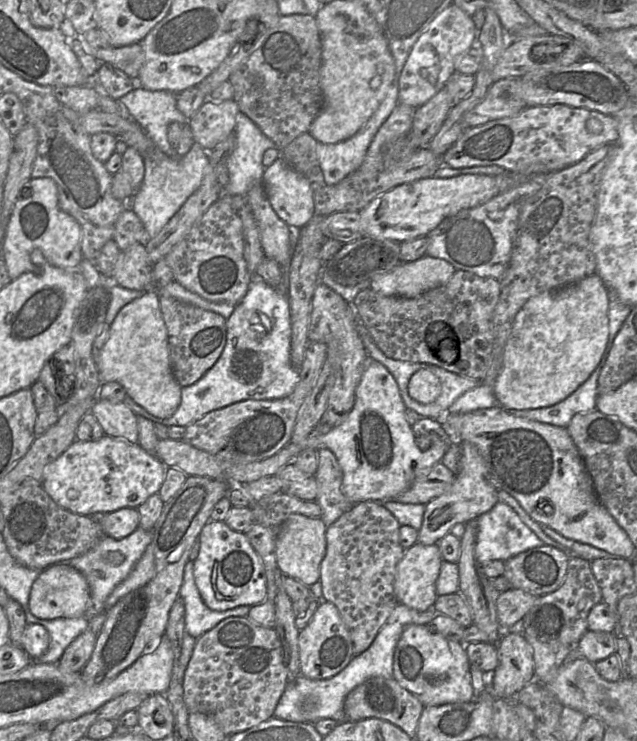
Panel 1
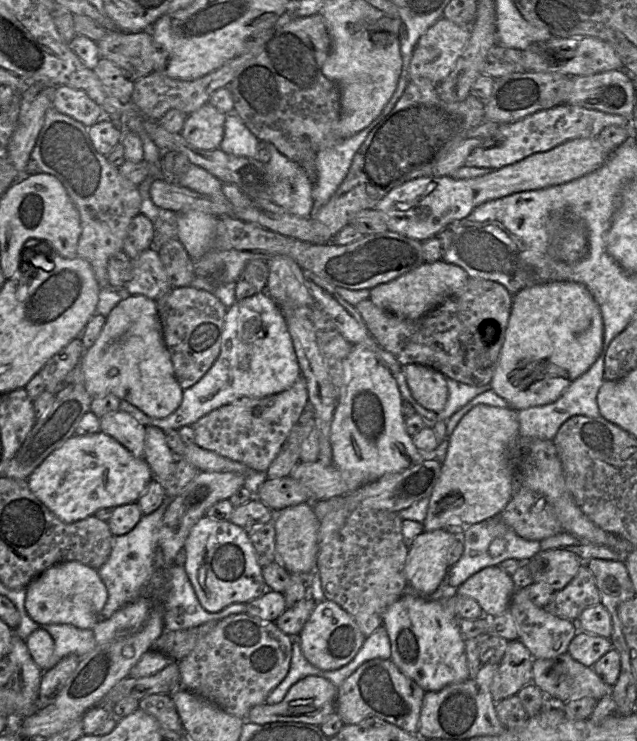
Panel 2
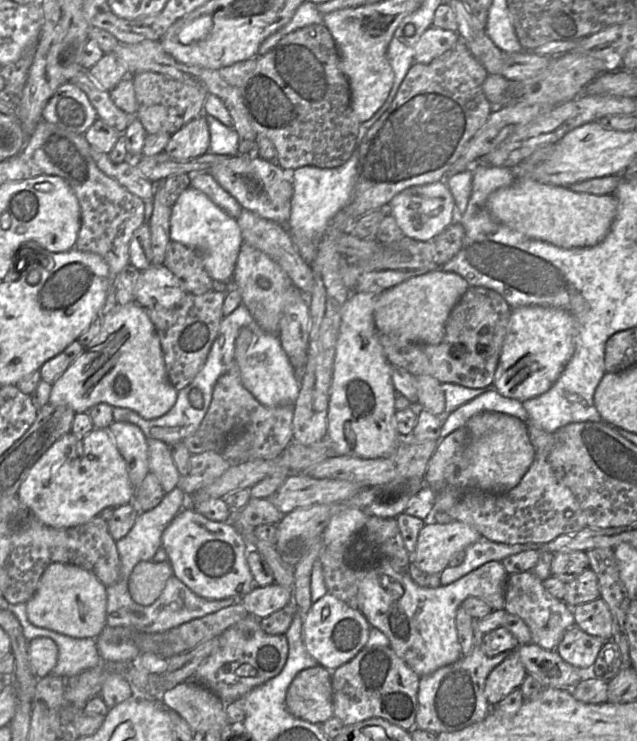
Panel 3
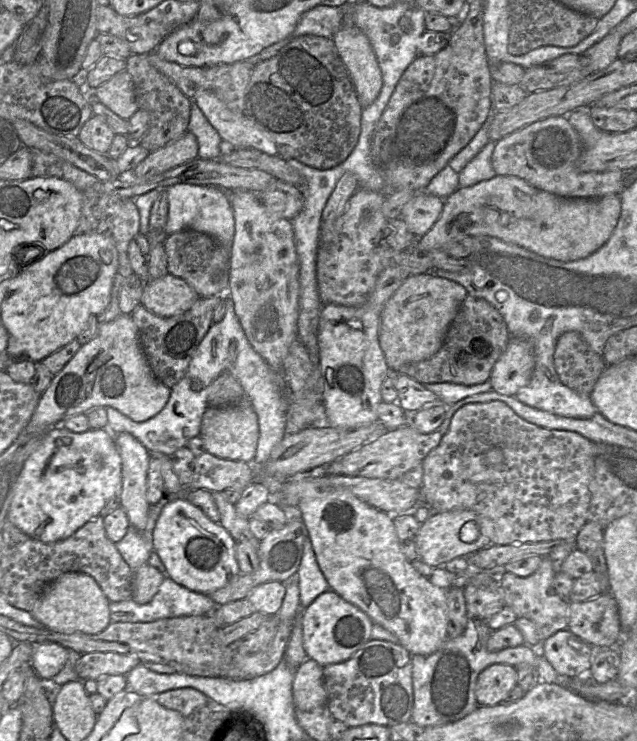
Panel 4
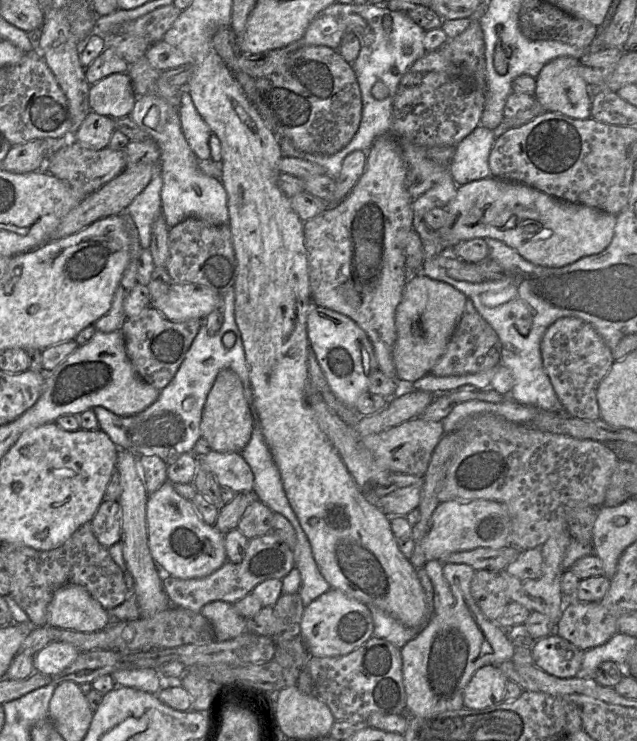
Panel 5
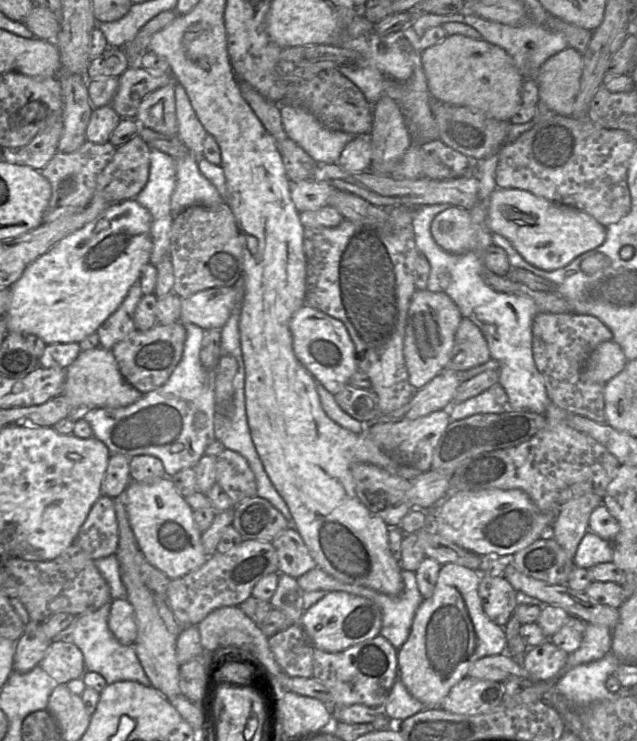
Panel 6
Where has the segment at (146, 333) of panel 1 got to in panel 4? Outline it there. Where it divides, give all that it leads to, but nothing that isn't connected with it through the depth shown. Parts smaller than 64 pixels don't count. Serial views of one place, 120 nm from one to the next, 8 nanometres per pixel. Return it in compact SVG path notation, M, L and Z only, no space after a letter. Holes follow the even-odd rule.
M121 314L113 321L99 324L95 337L82 345L63 369L53 376L23 433L44 434L53 426L61 426L68 417L86 414L97 407L112 407L135 422L143 422L165 407L170 394L171 389L157 380L149 366L131 315Z

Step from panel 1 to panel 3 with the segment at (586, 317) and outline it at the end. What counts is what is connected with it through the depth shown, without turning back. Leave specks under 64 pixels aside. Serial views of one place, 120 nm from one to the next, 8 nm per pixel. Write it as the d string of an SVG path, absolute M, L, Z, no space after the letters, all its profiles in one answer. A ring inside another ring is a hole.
M528 305L512 309L493 385L501 395L521 402L548 391L573 355L576 325L566 310Z

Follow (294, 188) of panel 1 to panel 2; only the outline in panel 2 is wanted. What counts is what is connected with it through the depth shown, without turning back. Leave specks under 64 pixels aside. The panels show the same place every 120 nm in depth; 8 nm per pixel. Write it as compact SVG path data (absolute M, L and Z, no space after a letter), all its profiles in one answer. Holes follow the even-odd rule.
M267 143L271 158L266 164L270 178L272 202L290 213L309 217L315 211L312 183L304 169Z

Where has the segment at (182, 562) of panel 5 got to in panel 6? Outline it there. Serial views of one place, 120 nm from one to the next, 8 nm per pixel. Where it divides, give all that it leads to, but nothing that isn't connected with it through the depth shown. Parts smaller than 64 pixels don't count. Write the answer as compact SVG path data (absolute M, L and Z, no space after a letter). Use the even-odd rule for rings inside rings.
M165 476L155 482L131 481L125 489L125 495L128 522L140 551L152 566L163 572L170 580L174 580L196 570L207 561L209 556L204 551L202 533L195 525L193 510L178 493L170 477Z

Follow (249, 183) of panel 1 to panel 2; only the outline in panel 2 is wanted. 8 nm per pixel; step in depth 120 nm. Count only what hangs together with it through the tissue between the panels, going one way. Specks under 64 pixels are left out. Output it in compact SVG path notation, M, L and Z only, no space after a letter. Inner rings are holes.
M236 113L226 115L220 150L234 156L256 158L259 141Z

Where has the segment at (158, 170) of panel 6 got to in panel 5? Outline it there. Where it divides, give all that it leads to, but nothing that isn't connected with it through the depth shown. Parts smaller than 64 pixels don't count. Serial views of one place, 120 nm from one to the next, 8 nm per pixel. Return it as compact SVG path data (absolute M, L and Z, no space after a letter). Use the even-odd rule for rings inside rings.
M159 170L126 210L127 215L132 218L137 227L142 249L150 248L152 225L162 214L162 188L163 179Z

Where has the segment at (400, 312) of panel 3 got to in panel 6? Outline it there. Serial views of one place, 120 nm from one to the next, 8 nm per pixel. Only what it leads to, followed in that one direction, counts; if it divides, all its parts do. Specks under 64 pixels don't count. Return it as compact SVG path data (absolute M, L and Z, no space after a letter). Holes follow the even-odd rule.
M428 289L414 292L407 314L403 354L409 381L415 390L424 387L445 369L461 319L459 308L446 293Z

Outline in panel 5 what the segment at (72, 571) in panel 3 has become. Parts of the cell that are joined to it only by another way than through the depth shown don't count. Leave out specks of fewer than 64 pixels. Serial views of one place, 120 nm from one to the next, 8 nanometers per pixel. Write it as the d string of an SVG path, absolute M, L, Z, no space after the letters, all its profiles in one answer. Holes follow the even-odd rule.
M81 585L59 588L48 605L47 625L77 632L95 632L109 622L108 611Z

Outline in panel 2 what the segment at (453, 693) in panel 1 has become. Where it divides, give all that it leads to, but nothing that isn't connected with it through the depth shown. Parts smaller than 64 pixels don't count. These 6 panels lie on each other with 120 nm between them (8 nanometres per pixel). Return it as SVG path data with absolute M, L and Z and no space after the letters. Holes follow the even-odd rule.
M403 595L386 610L382 625L390 639L391 660L405 676L416 682L425 692L439 691L449 684L470 678L465 638L460 632L453 609L446 605L446 598L427 601L422 597Z

